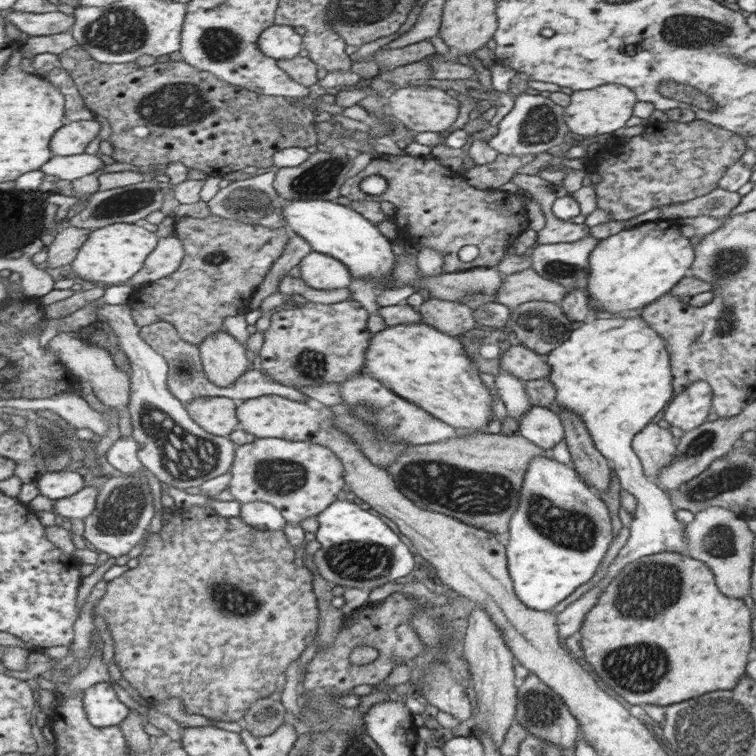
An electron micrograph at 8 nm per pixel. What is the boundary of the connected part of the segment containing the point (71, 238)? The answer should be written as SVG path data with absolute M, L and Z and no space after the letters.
M77 226L60 229L53 242L48 246L46 265L52 269L59 269L67 264L72 265L91 233L93 230L77 228Z

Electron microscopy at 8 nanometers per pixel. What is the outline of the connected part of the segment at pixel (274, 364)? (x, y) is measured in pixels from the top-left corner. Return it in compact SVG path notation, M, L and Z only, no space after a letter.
M342 301L331 304L303 302L291 305L285 310L273 313L269 328L263 333L263 343L258 351L265 374L283 386L298 389L299 386L320 386L321 384L341 383L347 377L355 376L365 364L366 349L370 346L370 333L366 330L368 313L359 303Z

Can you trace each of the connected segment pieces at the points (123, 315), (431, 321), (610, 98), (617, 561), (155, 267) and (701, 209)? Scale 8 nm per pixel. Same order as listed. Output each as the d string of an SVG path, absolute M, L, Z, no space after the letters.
M98 303L96 318L111 327L119 337L119 346L126 356L135 379L131 384L132 394L128 403L133 420L133 438L138 444L140 462L160 481L173 488L184 490L199 487L203 482L227 472L236 449L227 437L213 436L195 424L187 414L184 404L177 401L166 386L167 364L139 334L132 309L128 304Z
M430 297L416 310L425 325L452 337L463 334L474 326L472 310L459 302Z
M619 84L573 91L569 98L569 104L563 109L563 120L571 135L584 144L591 140L611 137L613 130L621 128L627 122L627 118L631 118L631 106L637 101L633 91Z
M638 315L631 318L589 318L583 326L570 330L567 339L543 358L551 367L548 379L555 387L554 405L571 410L583 421L595 450L608 460L619 486L636 502L633 519L629 519L629 537L610 562L601 581L556 614L557 634L567 638L579 631L587 610L599 598L599 592L626 564L658 552L685 552L687 540L682 535L685 525L676 519L675 508L667 493L654 481L645 480L642 464L639 464L632 446L636 434L646 428L647 422L673 396L669 355L663 337L653 332L646 320Z
M174 235L159 238L157 249L147 256L146 266L133 276L129 285L150 285L155 280L167 277L178 269L183 255L181 242Z
M717 187L702 197L661 207L660 217L664 220L699 215L709 215L715 218L726 217L729 211L739 204L740 198L737 191L728 191Z

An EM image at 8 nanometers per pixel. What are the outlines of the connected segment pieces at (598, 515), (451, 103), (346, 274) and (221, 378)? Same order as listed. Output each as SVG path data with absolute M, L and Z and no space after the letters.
M550 456L529 459L519 487L517 509L509 517L509 539L505 549L512 586L518 598L531 610L549 611L587 582L601 559L611 554L611 546L615 546L615 522L611 522L611 506L607 506L607 498L597 491L582 480L573 464L559 463Z
M421 85L395 89L387 93L386 100L388 114L415 133L425 131L440 133L449 128L453 120L457 118L459 102L436 87Z
M309 251L296 266L299 267L300 280L311 289L347 289L352 284L349 270L325 254Z
M215 332L198 344L202 370L215 387L229 387L247 370L249 354L225 332Z

